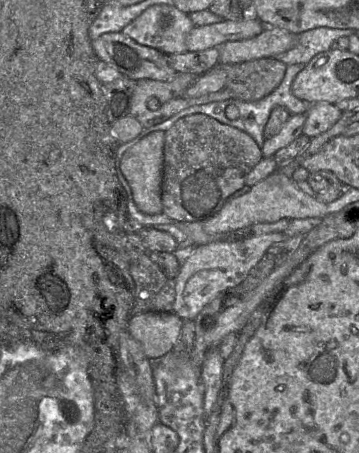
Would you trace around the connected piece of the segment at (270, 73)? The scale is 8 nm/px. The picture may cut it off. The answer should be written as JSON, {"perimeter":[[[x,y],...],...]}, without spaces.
{"perimeter":[[[271,57],[255,59],[239,64],[222,64],[222,68],[227,74],[225,88],[228,88],[233,93],[232,99],[254,102],[268,96],[281,84],[287,65]]]}

